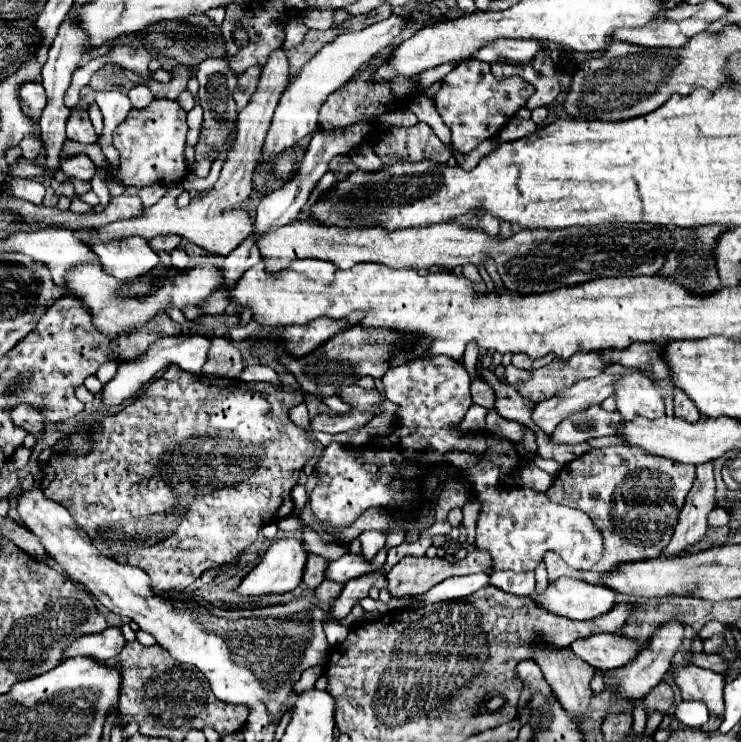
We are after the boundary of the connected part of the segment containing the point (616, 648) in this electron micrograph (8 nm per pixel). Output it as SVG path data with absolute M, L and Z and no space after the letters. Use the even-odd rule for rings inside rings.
M598 633L576 639L576 655L596 669L610 671L630 663L644 645L624 639L616 633Z

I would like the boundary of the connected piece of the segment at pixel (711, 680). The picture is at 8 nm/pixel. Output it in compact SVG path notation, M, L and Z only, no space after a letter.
M686 665L676 669L674 681L680 687L684 701L702 701L710 715L716 715L722 719L724 675L696 667L696 665Z

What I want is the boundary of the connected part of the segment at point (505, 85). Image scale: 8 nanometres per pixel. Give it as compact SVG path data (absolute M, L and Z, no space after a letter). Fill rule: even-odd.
M472 59L454 67L442 79L442 87L434 97L434 105L442 121L452 131L452 145L458 151L472 151L484 139L492 139L502 129L502 123L512 119L514 113L526 105L534 91L534 87L518 75L498 81L490 65Z

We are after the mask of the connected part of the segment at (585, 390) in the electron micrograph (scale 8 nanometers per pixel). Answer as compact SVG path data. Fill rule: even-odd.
M600 373L592 379L582 379L574 383L572 387L564 389L562 393L538 403L534 407L534 423L544 431L552 433L558 423L562 423L566 417L580 413L588 409L590 405L602 403L612 393L612 383L616 381L616 375Z

